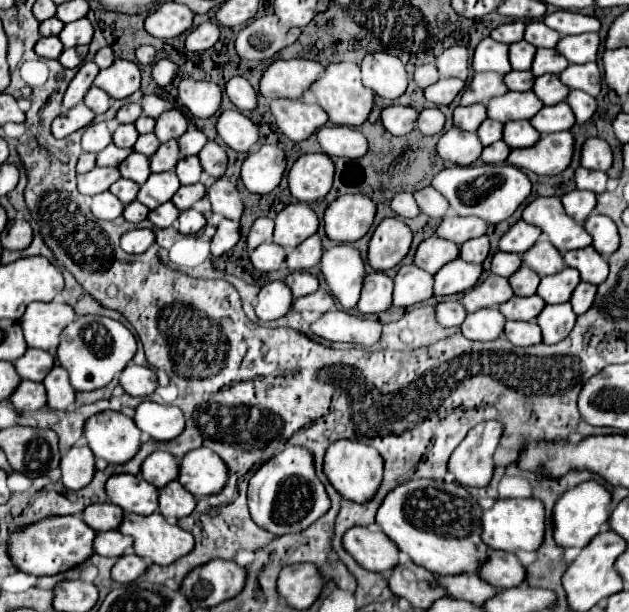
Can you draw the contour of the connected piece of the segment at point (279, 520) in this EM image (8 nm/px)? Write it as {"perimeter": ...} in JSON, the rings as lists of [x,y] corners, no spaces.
{"perimeter":[[[287,447],[269,459],[263,467],[255,471],[249,481],[247,501],[251,519],[269,533],[287,535],[307,529],[331,507],[331,499],[325,491],[325,485],[315,475],[313,453],[305,447]]]}

